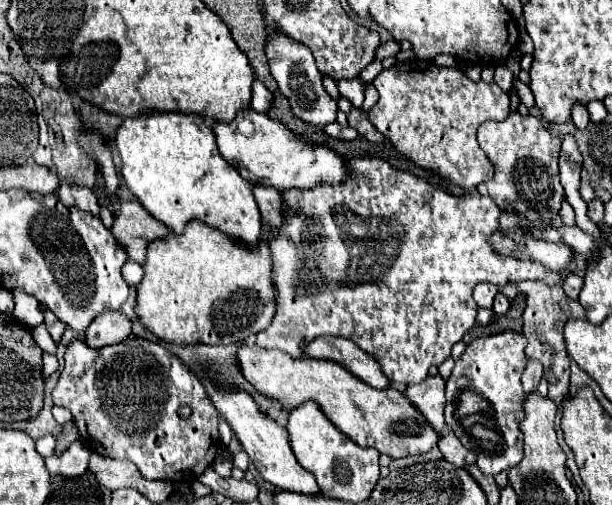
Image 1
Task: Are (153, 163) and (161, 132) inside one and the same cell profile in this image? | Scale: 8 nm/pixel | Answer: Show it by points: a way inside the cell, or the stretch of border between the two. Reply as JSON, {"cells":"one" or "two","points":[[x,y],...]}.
{"cells":"one","points":[[164,150]]}

